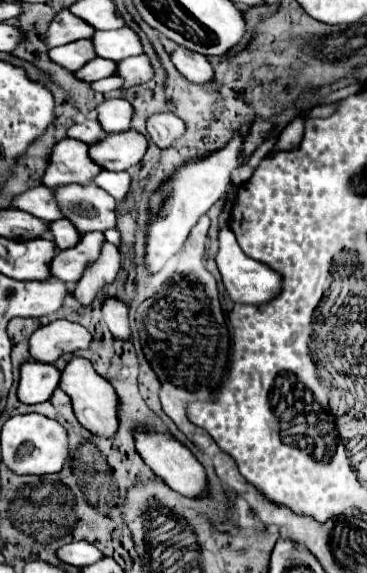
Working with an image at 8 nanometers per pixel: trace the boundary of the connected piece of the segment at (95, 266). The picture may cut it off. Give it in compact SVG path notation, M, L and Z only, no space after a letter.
M105 241L101 245L101 255L97 257L97 261L89 263L89 267L85 267L81 279L77 281L75 299L83 307L91 305L91 301L97 295L97 291L105 283L111 283L115 279L117 271L119 271L119 251L117 251L117 247L113 243Z

